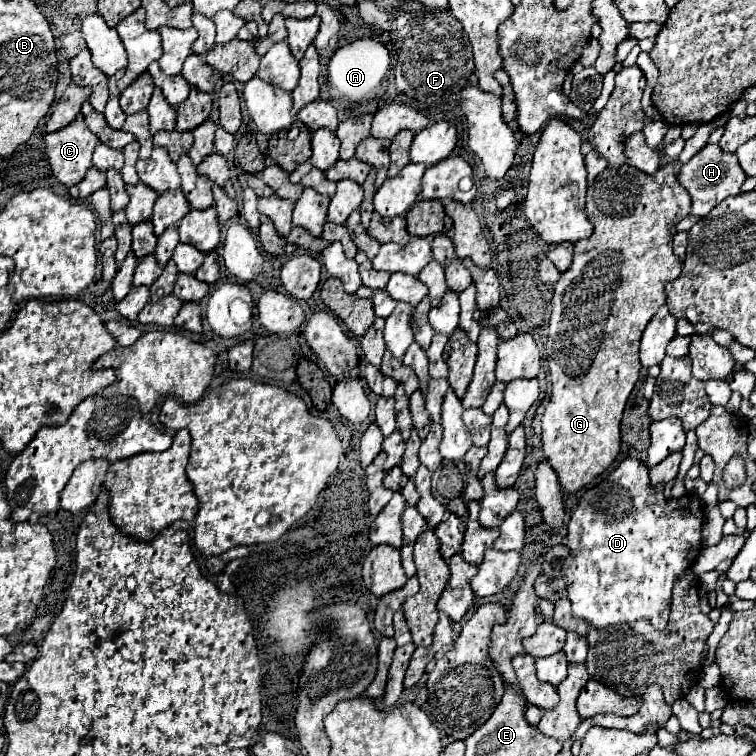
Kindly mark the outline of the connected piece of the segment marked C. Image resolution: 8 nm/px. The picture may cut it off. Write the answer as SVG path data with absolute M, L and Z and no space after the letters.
M81 115L61 131L47 133L45 145L53 175L67 187L79 183L85 171L93 165L91 153L97 143L97 135L85 127L85 119L81 119Z

